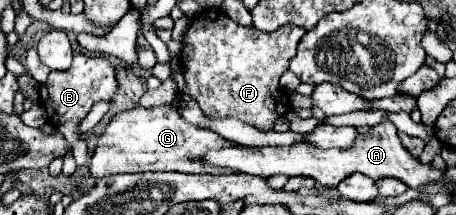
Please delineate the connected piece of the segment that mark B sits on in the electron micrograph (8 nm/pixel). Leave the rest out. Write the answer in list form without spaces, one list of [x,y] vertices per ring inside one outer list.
[[[81,52],[73,54],[73,64],[65,72],[49,72],[49,78],[45,84],[39,86],[39,98],[45,106],[49,122],[67,138],[71,144],[71,152],[75,156],[77,166],[87,164],[87,144],[83,140],[83,132],[79,130],[79,124],[89,114],[91,106],[99,100],[111,100],[117,92],[115,82],[115,68],[111,62],[103,56],[85,56]]]

